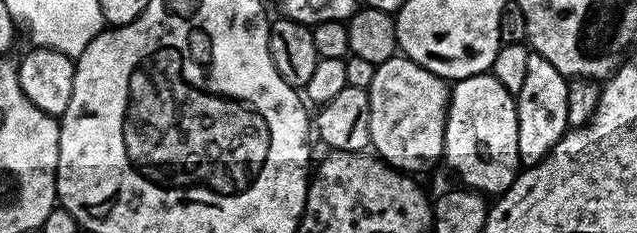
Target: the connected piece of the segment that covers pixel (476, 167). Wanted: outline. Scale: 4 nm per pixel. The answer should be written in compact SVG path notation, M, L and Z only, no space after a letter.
M489 72L460 78L450 87L447 104L447 123L443 133L442 161L460 178L464 187L484 196L498 196L513 184L521 169L517 152L517 108L516 95L509 91Z

